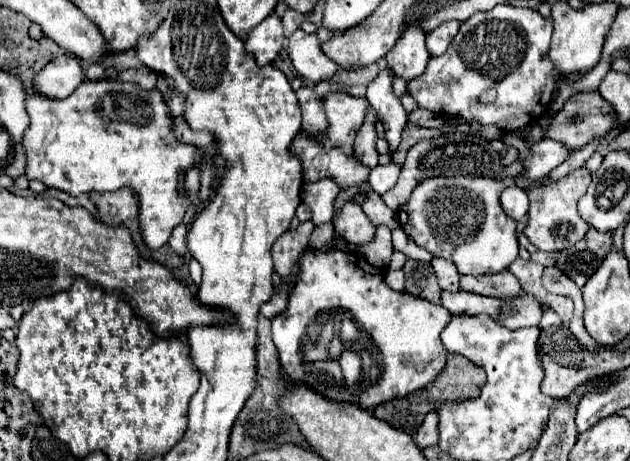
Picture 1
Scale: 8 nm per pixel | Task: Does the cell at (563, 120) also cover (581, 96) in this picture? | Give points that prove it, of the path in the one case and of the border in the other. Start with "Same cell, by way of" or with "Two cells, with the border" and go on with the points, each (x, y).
Same cell, by way of (572, 110)

